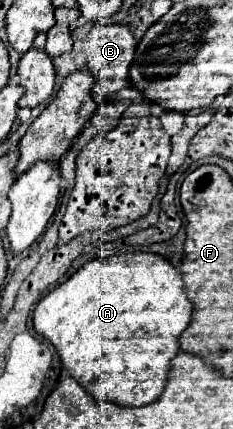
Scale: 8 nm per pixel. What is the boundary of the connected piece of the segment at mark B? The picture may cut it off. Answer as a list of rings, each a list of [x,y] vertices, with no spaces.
[[[97,23],[85,43],[89,69],[95,75],[95,89],[101,95],[111,95],[123,87],[129,87],[129,65],[135,55],[137,41],[127,23]]]

